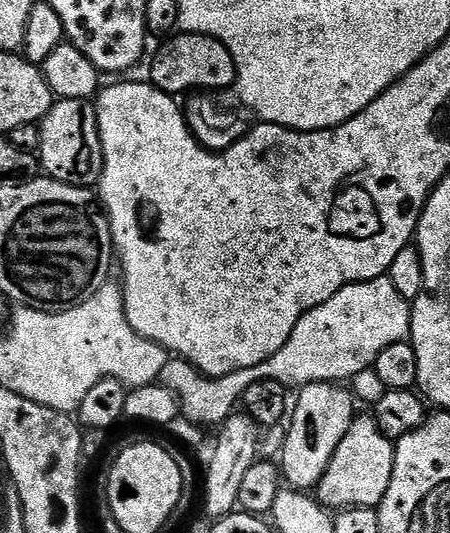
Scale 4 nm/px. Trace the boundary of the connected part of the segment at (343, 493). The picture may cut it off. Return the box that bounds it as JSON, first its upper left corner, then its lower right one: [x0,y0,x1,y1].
[317,415,395,510]

